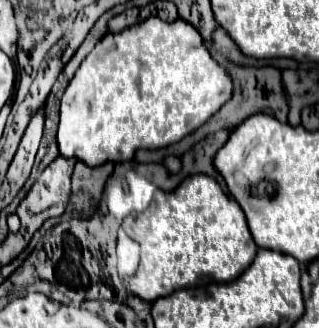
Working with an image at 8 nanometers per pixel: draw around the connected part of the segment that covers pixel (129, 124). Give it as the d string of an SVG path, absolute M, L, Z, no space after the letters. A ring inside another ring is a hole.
M152 16L118 34L104 36L104 40L98 42L80 64L60 104L60 154L64 158L76 158L86 166L126 162L134 158L138 148L156 150L172 142L180 142L184 136L206 124L230 98L232 80L226 70L210 56L200 32L182 18L170 24Z

